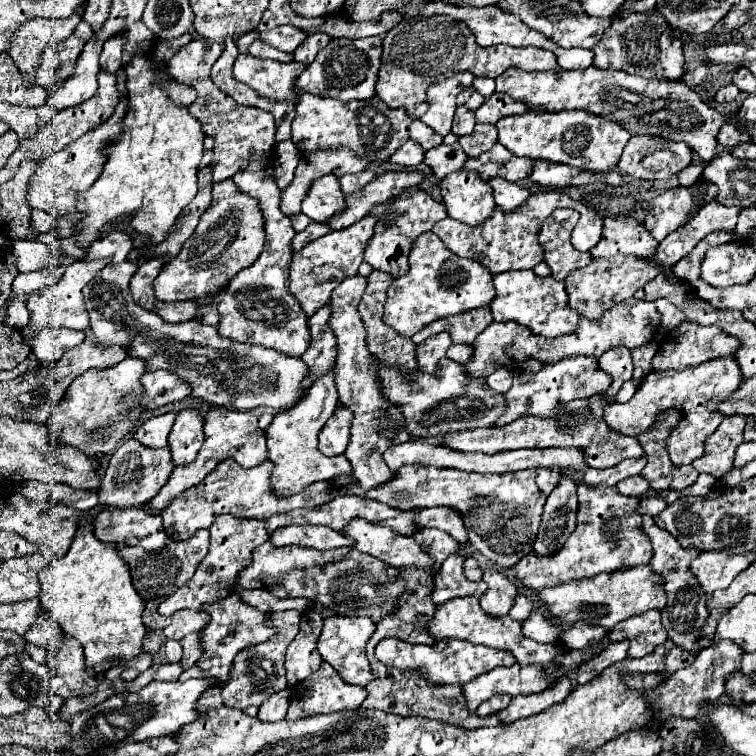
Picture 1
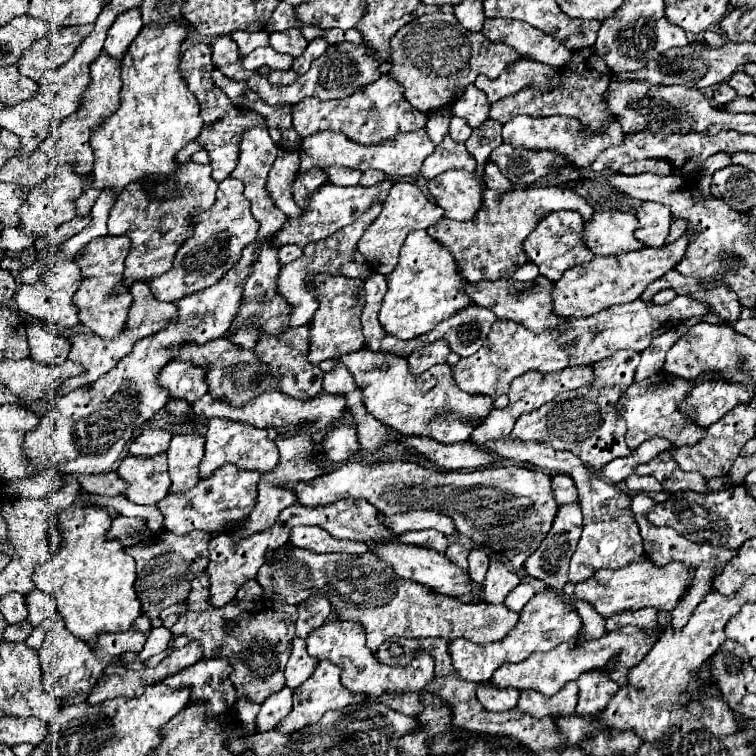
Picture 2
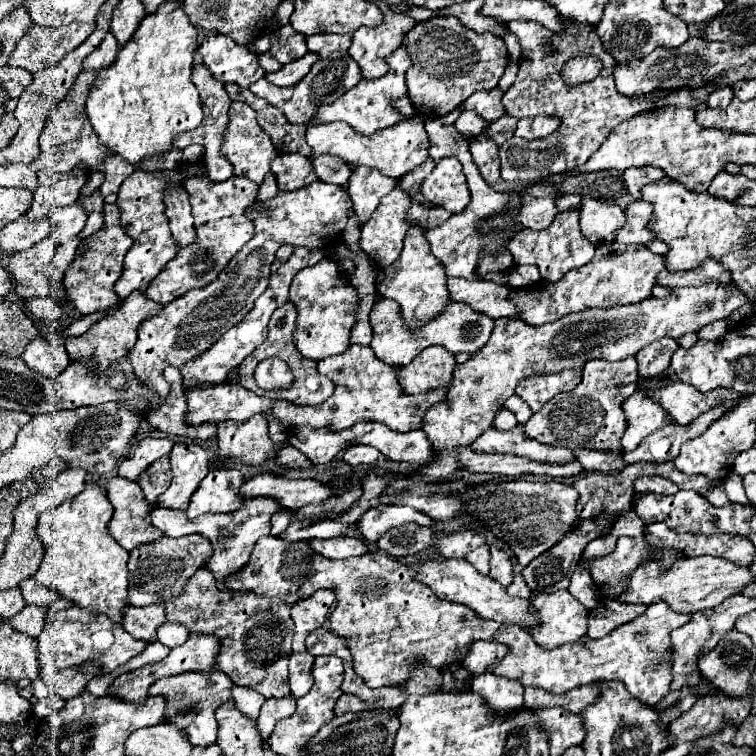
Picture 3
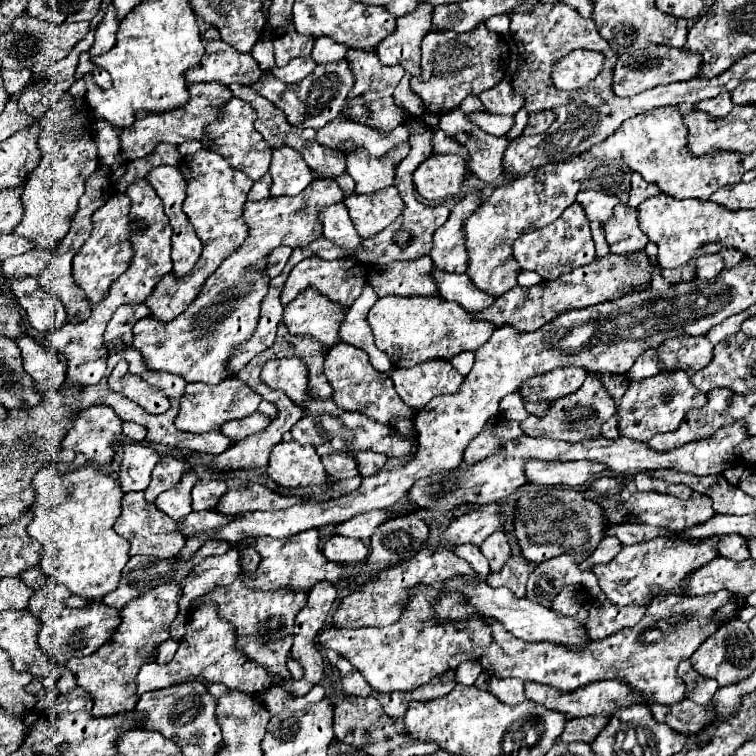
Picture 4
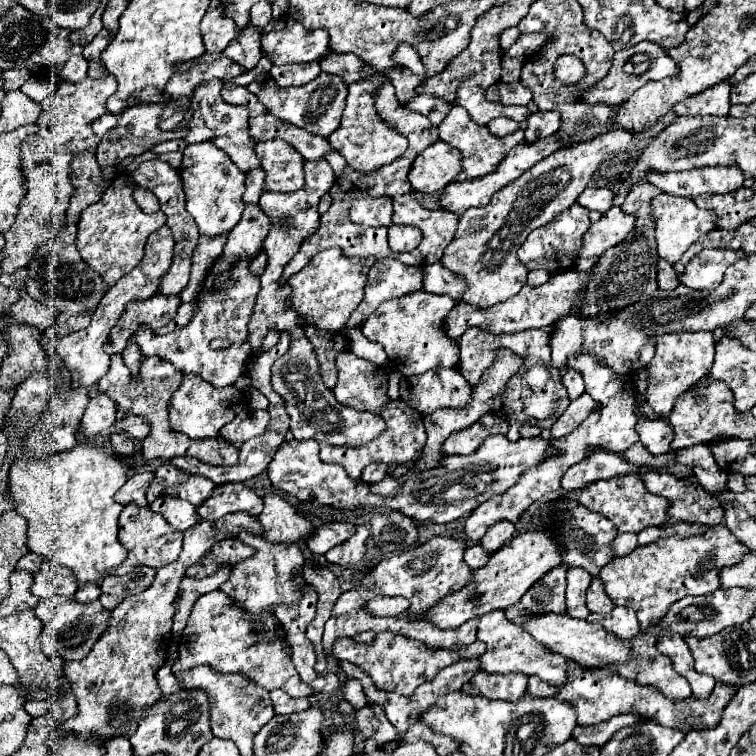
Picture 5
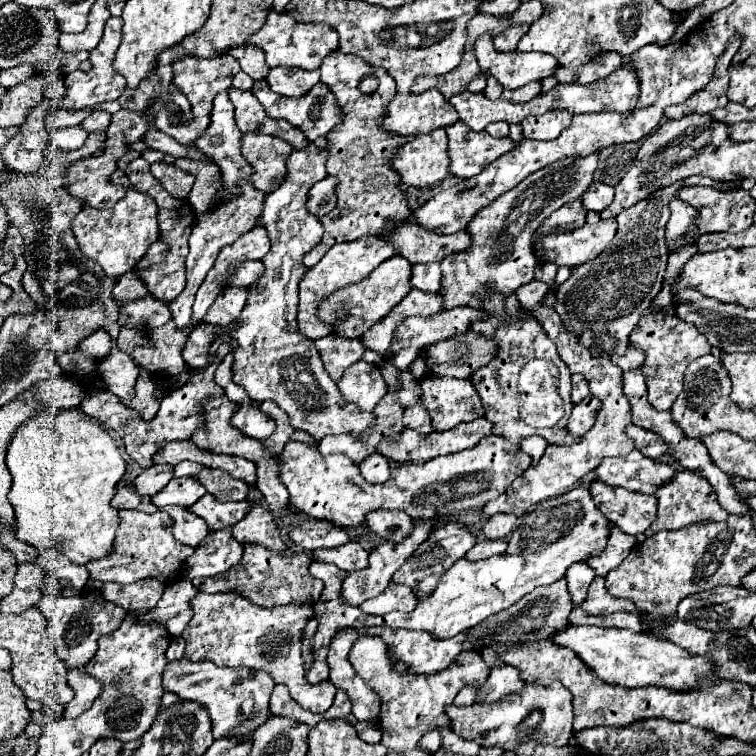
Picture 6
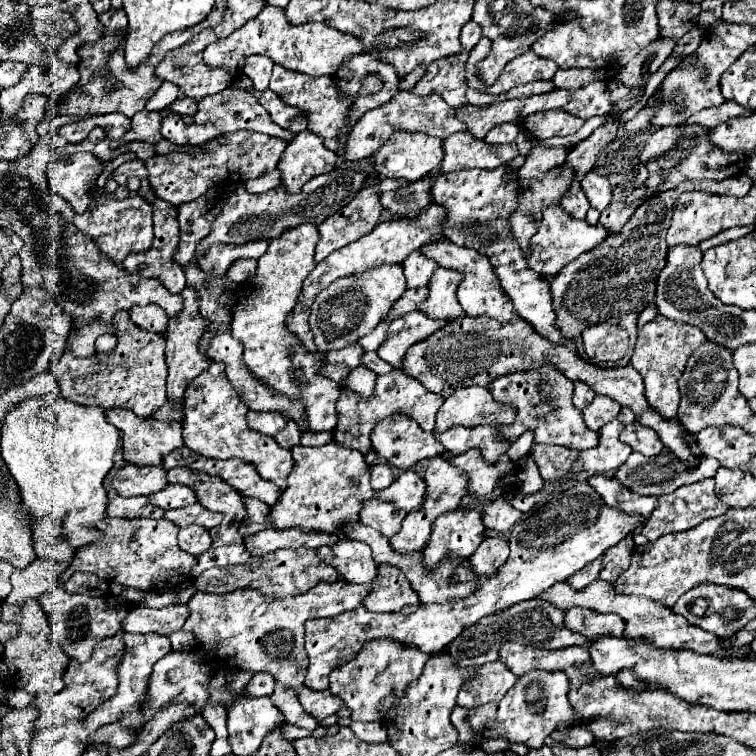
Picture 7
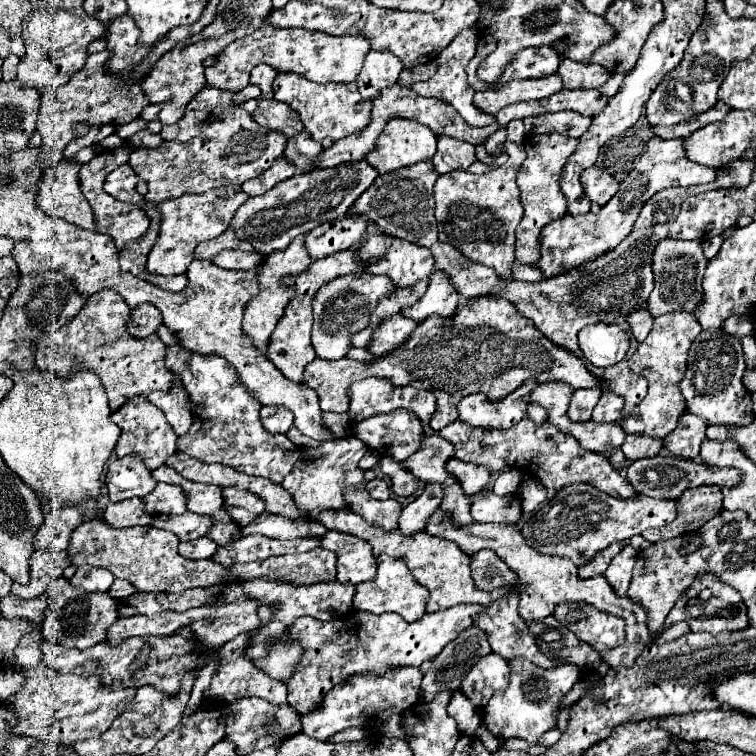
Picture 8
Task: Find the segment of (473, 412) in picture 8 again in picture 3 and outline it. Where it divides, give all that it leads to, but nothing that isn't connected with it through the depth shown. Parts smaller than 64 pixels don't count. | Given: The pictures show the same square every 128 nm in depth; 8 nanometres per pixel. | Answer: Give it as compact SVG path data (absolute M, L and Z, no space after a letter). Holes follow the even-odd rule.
M430 346L422 350L408 366L400 370L400 384L404 392L420 394L430 388L448 386L450 376L454 372L456 360L452 352L442 346Z

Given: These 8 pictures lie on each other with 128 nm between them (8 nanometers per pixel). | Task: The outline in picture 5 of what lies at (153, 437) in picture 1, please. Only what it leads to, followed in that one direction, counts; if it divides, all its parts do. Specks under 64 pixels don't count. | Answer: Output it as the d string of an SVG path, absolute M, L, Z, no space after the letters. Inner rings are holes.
M110 434L110 444L112 444L112 448L114 448L116 454L122 454L122 456L134 454L134 444L124 434ZM142 472L142 474L134 474L132 478L128 478L128 482L116 492L114 500L118 500L120 504L148 504L146 502L146 490L150 486L150 482L154 480L152 472Z

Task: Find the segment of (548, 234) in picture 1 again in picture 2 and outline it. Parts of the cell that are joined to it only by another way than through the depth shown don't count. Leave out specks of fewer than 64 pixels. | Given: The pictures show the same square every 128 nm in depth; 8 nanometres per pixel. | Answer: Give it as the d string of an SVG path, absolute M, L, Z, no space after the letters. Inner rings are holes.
M560 210L560 212L554 212L550 214L548 218L544 218L536 228L534 232L526 238L526 254L528 254L528 260L534 262L538 268L540 268L540 274L546 276L548 280L556 282L560 280L560 276L572 268L572 266L582 266L586 262L590 262L594 258L594 252L590 252L590 248L586 248L580 240L580 232L582 232L582 216L578 216L578 212L574 210Z

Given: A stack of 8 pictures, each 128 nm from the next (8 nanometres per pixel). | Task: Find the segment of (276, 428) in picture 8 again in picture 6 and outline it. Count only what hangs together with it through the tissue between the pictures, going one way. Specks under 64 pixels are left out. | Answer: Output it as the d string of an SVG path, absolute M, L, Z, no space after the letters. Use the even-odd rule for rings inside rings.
M240 406L240 410L232 416L230 424L238 428L242 434L256 440L266 440L276 428L274 420L254 406Z

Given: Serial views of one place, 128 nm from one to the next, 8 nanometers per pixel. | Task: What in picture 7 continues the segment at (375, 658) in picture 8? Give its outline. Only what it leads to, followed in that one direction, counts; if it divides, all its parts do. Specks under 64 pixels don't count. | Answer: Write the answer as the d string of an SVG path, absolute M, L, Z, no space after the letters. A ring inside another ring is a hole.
M588 482L572 484L572 488L562 490L554 496L554 502L542 510L524 516L510 532L510 558L492 576L476 574L470 560L458 564L450 576L450 582L476 582L478 588L466 598L456 598L446 604L420 604L414 614L386 612L376 614L358 606L350 612L342 612L334 618L316 618L306 622L306 652L310 658L308 674L304 684L312 690L326 690L328 676L334 666L348 662L358 654L362 642L372 638L394 638L398 642L418 646L422 652L436 654L444 650L464 628L478 622L480 618L506 610L518 602L530 600L546 592L556 582L568 580L588 562L600 558L610 546L618 544L622 538L632 534L640 526L640 516L628 516L624 512L612 510L602 504L602 498Z

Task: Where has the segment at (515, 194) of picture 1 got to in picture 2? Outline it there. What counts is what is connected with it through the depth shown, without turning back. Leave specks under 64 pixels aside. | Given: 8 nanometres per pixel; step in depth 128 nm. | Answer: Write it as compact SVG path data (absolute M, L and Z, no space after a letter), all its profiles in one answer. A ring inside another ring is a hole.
M490 162L484 168L484 180L486 180L486 186L492 188L492 190L496 190L496 192L514 190L514 184L510 184L510 180L502 176L502 172L498 170L498 166L494 166Z

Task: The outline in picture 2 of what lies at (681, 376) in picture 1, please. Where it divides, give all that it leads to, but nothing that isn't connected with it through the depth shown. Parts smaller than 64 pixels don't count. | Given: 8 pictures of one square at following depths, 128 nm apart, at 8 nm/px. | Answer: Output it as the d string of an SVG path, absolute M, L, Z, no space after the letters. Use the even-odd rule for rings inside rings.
M658 372L638 384L632 384L616 404L616 412L620 412L618 416L626 422L628 446L634 450L654 436L670 440L674 448L700 444L700 440L706 436L706 428L694 424L694 420L686 418L686 414L680 410L680 404L686 400L686 394L690 394L690 390L700 382L712 382L712 374L702 374L698 376L698 380L686 380L668 372Z

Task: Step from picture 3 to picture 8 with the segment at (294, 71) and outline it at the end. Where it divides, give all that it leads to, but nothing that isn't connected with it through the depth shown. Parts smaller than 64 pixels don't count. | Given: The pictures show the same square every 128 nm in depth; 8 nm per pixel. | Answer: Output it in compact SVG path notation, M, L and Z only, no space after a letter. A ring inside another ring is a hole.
M280 72L274 80L274 98L286 102L292 110L296 110L300 114L300 120L304 122L306 132L310 132L310 136L318 142L322 142L324 138L340 140L348 134L360 132L370 122L372 102L360 96L356 84L336 84L336 82L316 84L298 74Z

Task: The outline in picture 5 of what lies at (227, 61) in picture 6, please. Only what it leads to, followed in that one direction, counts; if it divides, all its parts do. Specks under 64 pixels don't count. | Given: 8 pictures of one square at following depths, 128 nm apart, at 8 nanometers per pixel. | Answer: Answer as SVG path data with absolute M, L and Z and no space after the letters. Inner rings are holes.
M210 80L206 84L200 84L194 90L194 104L192 104L192 120L190 120L190 136L186 136L186 142L212 142L220 150L224 150L228 156L232 156L232 162L242 170L250 172L254 168L260 168L260 158L256 152L256 142L250 136L250 124L248 124L248 108L226 104L220 96L222 90L220 80Z

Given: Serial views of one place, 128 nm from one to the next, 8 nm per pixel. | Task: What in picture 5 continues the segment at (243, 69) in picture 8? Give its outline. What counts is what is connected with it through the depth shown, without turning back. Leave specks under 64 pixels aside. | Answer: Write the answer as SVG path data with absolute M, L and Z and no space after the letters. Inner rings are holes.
M290 18L276 22L276 28L262 34L262 50L270 54L272 64L306 64L320 60L328 50L326 30L304 30Z

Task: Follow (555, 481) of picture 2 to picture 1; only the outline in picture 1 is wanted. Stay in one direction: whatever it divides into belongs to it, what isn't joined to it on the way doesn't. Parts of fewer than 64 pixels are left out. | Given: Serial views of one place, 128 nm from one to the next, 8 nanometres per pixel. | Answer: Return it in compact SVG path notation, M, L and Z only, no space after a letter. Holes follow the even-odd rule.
M538 468L536 470L536 484L544 494L550 494L552 488L558 484L558 480L560 480L558 470L550 470L550 468Z

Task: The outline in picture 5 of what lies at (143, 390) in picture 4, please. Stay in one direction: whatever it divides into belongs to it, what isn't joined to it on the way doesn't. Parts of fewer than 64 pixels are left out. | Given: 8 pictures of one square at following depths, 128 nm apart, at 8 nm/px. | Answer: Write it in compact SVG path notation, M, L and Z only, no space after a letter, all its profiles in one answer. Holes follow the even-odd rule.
M130 340L130 342L126 344L126 348L124 348L124 352L122 352L122 358L124 358L124 364L126 364L126 366L130 368L130 372L132 372L132 378L136 380L139 374L139 366L144 356L140 350L138 350L138 346L136 346L134 340Z

